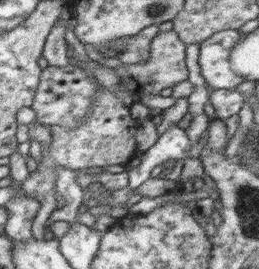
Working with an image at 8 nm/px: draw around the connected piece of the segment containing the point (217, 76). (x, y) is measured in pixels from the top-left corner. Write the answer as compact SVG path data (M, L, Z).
M238 29L212 34L198 48L198 66L204 82L213 89L235 89L242 82L231 70L228 58L231 47L240 39Z

